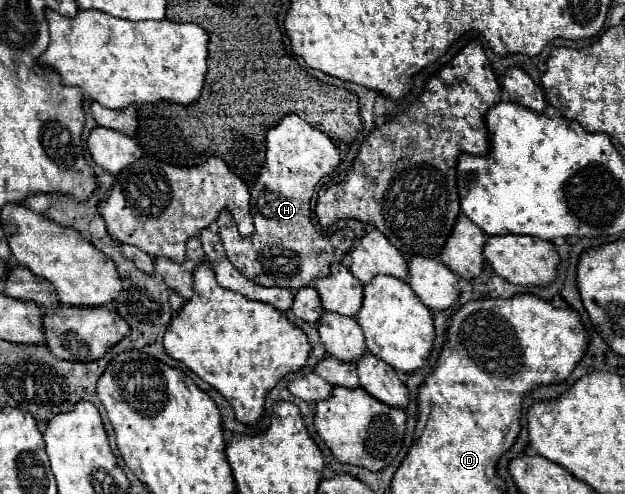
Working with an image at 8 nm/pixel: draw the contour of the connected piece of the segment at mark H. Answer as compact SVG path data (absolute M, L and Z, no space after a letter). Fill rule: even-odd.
M287 114L267 130L267 158L251 190L251 216L255 232L241 236L229 212L217 218L221 242L231 264L249 280L261 286L301 288L311 286L313 278L329 274L329 264L341 258L353 246L353 236L321 234L311 218L311 198L321 180L341 162L335 142L313 128L297 114Z

